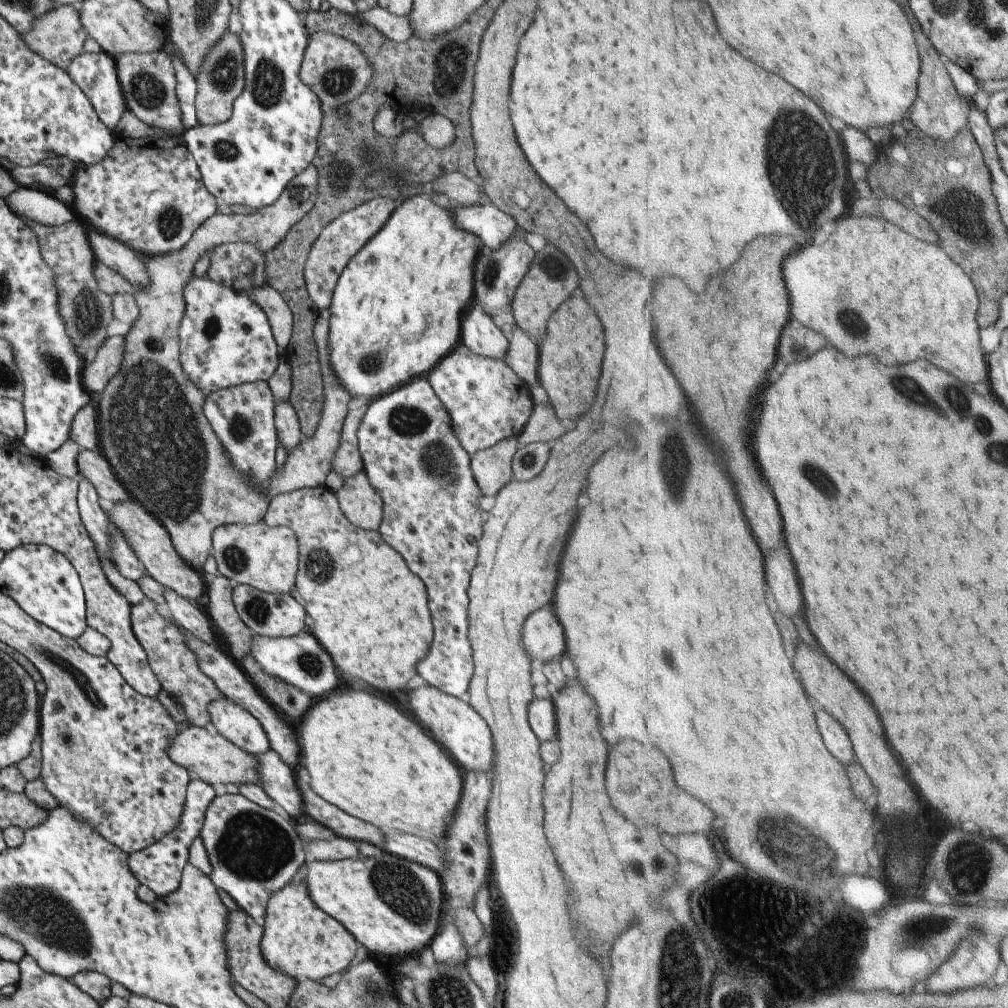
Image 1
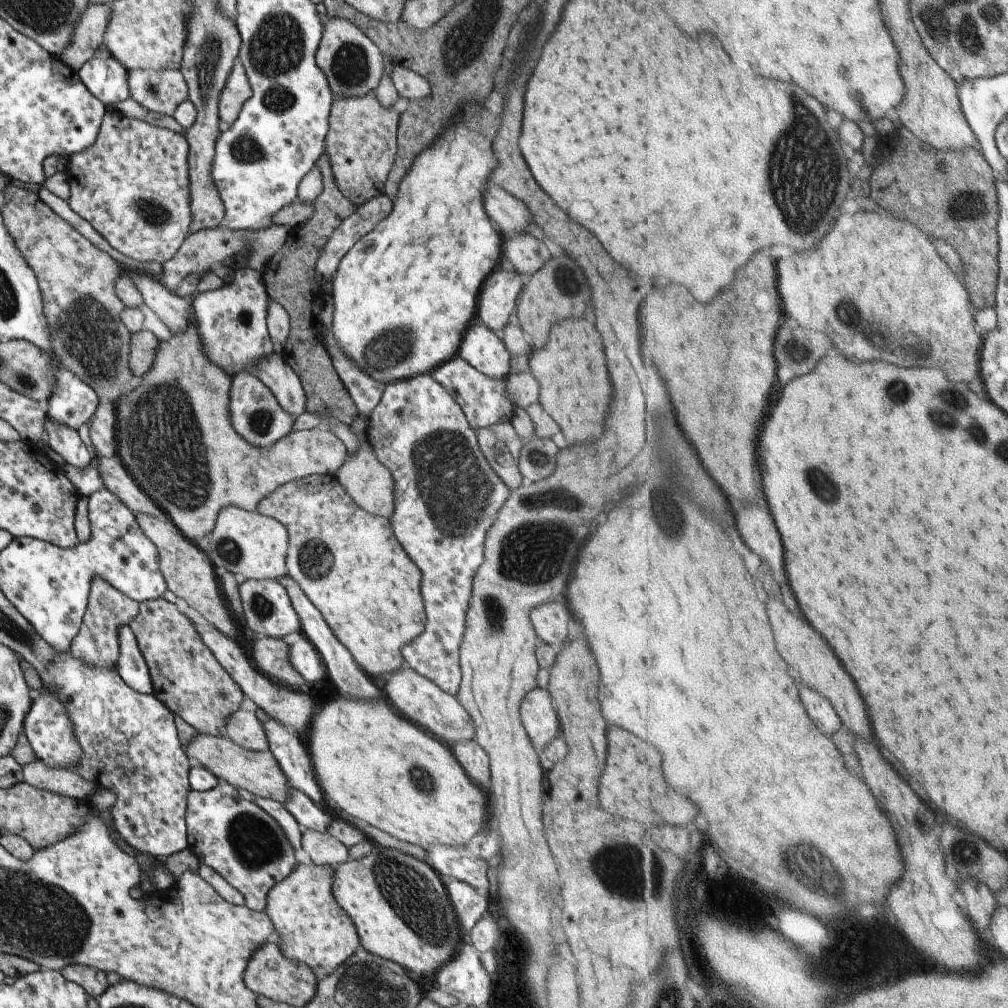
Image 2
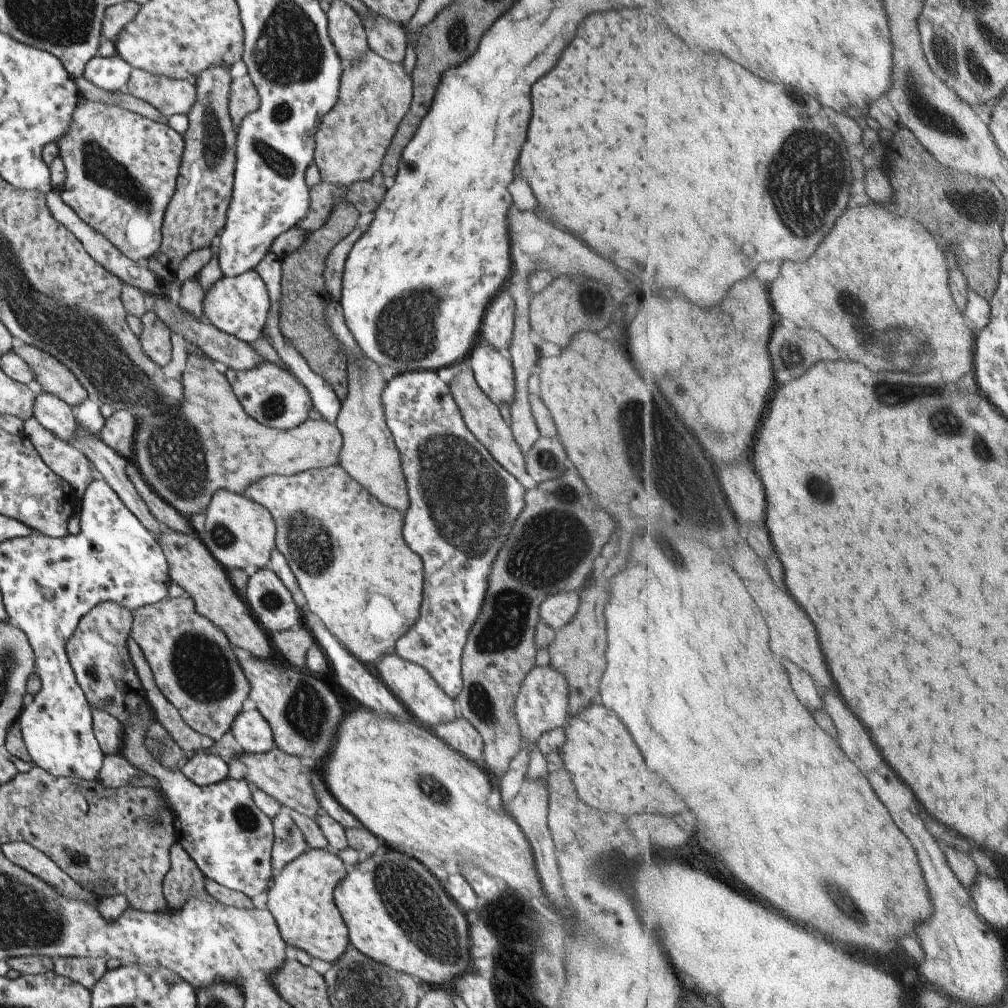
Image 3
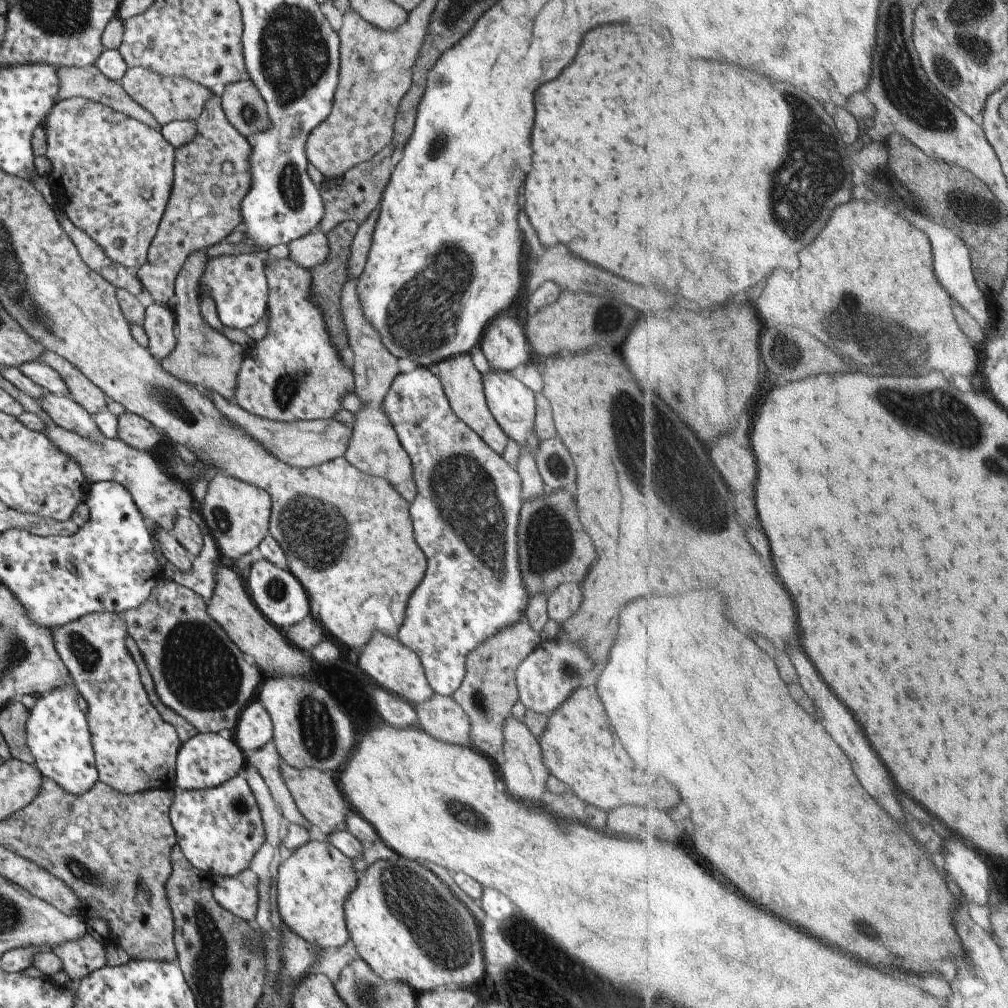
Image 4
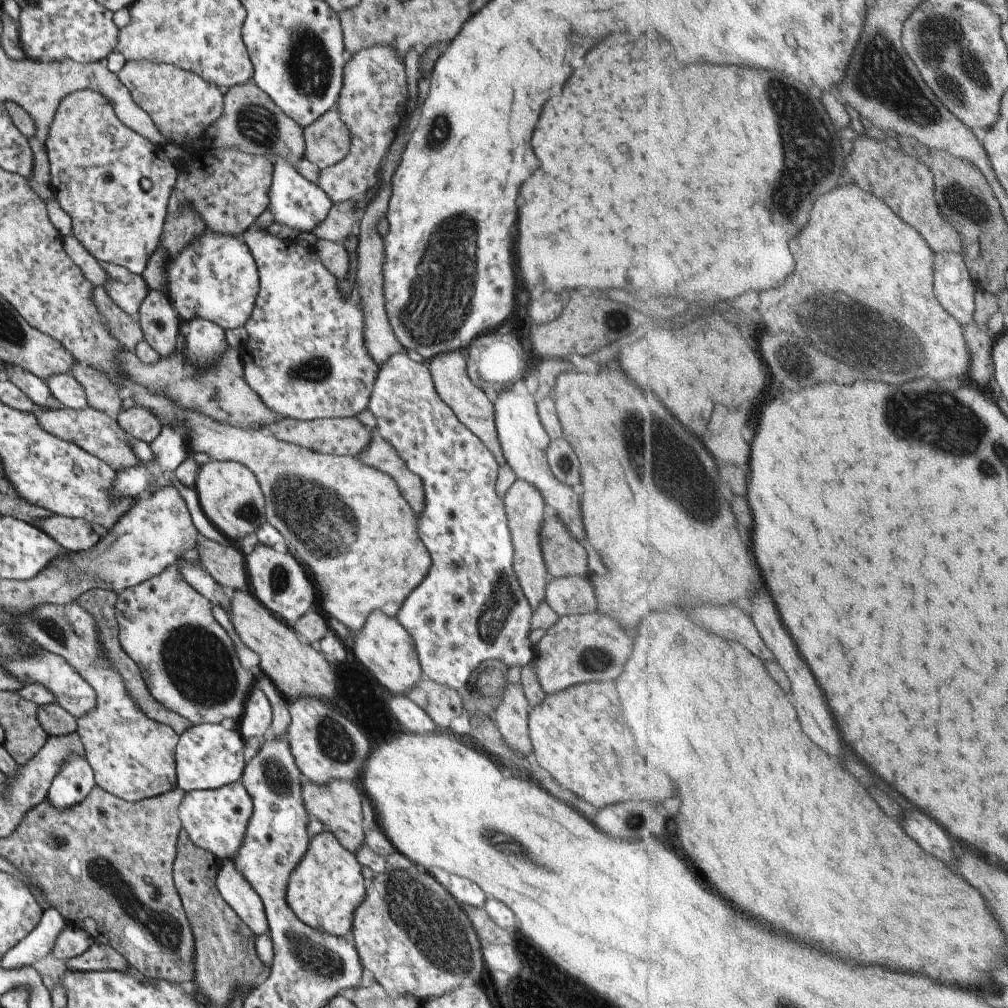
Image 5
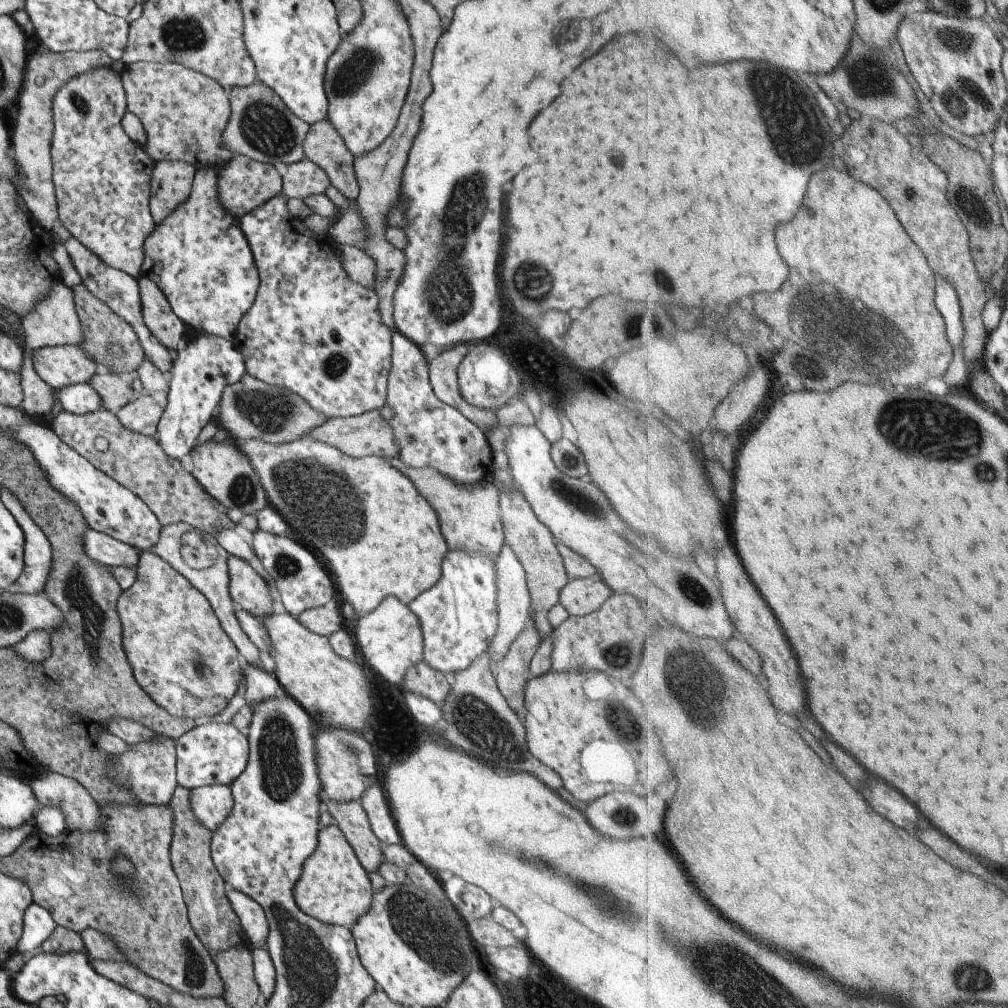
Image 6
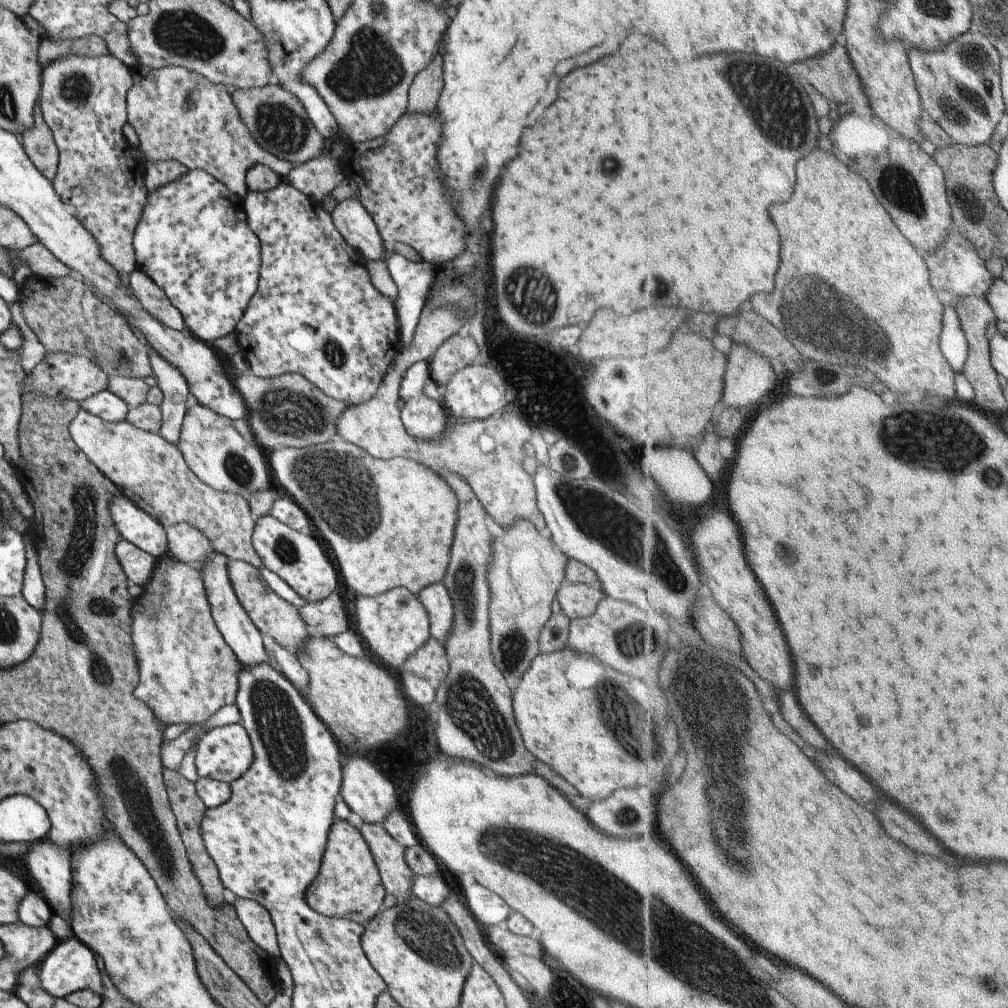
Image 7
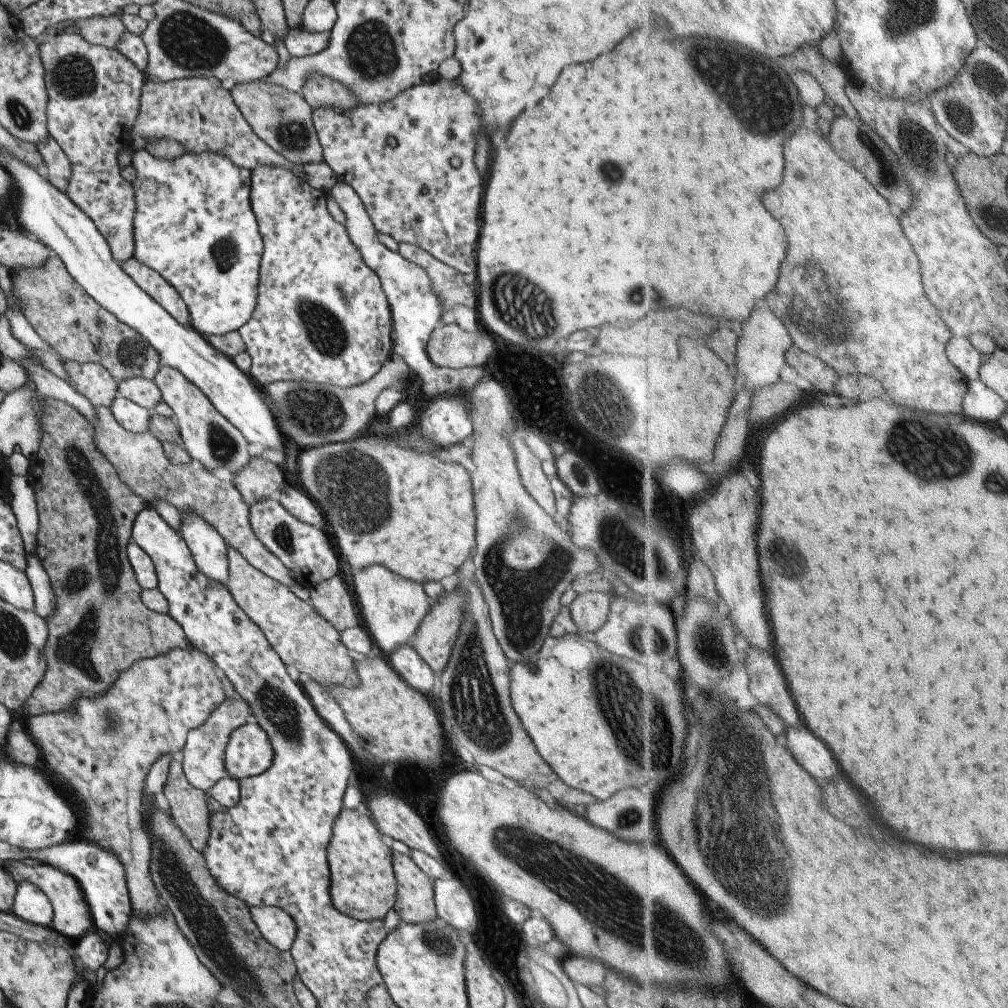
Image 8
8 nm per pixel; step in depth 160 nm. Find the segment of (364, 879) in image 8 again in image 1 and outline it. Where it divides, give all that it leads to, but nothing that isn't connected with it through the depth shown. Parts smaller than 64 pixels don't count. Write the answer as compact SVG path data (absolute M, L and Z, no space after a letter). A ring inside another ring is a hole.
M301 882L288 884L281 890L275 892L265 908L265 918L262 925L262 936L259 944L260 954L269 968L277 970L293 978L295 982L311 980L312 983L319 982L320 979L332 974L341 974L349 967L349 962L355 956L357 950L357 940L347 930L339 924L337 920L321 912L311 898L307 896L307 888Z

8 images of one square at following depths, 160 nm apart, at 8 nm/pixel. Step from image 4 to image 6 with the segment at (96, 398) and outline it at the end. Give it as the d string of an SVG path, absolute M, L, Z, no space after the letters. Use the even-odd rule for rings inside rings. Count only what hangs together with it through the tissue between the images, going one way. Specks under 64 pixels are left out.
M96 365L95 374L87 383L100 396L102 408L114 414L135 398L129 378L109 372L101 365Z

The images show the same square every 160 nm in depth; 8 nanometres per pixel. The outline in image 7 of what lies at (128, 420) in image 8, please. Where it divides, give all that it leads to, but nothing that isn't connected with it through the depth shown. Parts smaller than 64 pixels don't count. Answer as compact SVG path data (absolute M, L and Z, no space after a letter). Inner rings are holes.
M105 390L91 395L84 401L79 402L79 408L84 408L101 420L118 423L125 421L128 406L118 396Z

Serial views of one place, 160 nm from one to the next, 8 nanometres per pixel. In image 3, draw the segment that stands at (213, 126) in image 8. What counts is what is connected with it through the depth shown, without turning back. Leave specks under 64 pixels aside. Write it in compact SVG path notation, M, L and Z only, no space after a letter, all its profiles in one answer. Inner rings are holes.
M141 69L130 70L125 90L150 104L165 118L186 115L196 99L192 80L157 76Z

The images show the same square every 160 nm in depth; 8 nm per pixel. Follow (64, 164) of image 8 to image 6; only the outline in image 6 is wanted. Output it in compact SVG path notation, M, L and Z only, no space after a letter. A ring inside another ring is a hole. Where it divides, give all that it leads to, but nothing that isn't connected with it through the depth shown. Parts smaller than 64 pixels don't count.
M34 45L28 52L24 64L24 79L17 100L18 123L13 126L13 130L10 130L10 155L14 157L18 164L16 192L25 203L34 224L39 225L39 228L44 231L51 230L58 218L50 157L50 138L53 128L52 112L50 111L52 96L72 76L95 67L109 67L112 62L107 53L99 49L54 53L39 45Z

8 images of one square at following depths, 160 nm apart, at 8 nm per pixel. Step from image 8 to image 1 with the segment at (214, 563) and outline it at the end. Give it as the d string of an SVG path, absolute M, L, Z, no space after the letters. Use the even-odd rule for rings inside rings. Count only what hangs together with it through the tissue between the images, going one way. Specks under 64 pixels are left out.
M221 696L208 706L210 729L246 753L261 755L270 749L260 724L238 704L225 702Z

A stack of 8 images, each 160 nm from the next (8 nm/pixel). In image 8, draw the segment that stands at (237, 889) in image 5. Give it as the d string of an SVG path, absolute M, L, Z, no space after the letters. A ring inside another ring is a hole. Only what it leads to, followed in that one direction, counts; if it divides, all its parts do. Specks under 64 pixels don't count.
M248 904L249 916L261 937L274 948L289 951L295 938L293 920L280 908L269 904Z

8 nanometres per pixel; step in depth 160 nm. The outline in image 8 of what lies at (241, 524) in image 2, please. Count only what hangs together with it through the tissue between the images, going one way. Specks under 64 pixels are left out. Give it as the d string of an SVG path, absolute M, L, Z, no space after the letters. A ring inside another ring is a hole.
M161 364L152 379L162 401L174 414L178 434L187 454L199 461L219 480L231 483L235 471L249 463L252 450L243 435L226 418L223 418L207 397L176 368Z

